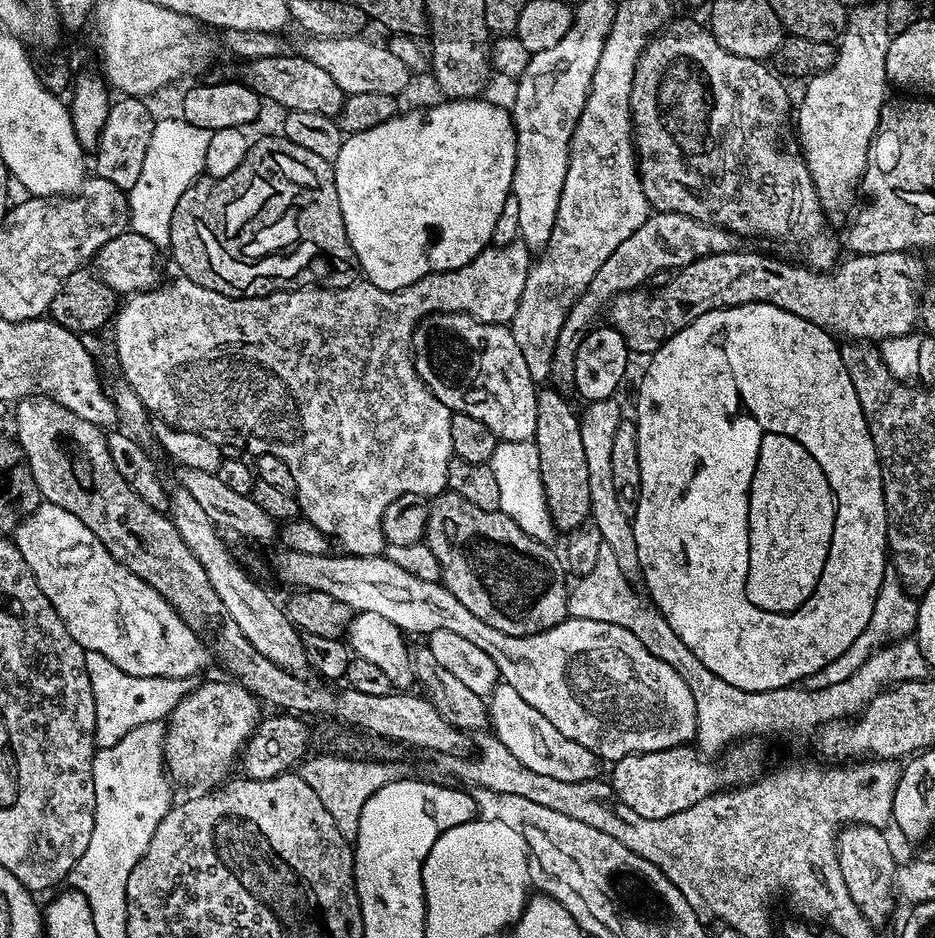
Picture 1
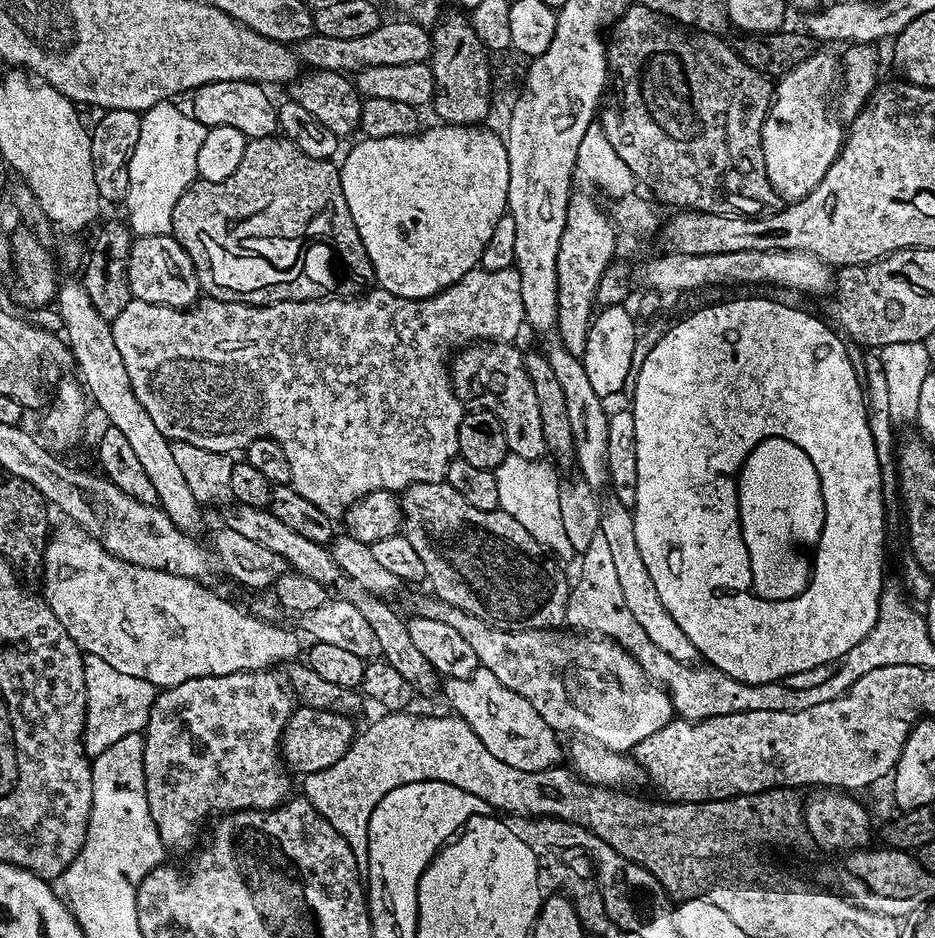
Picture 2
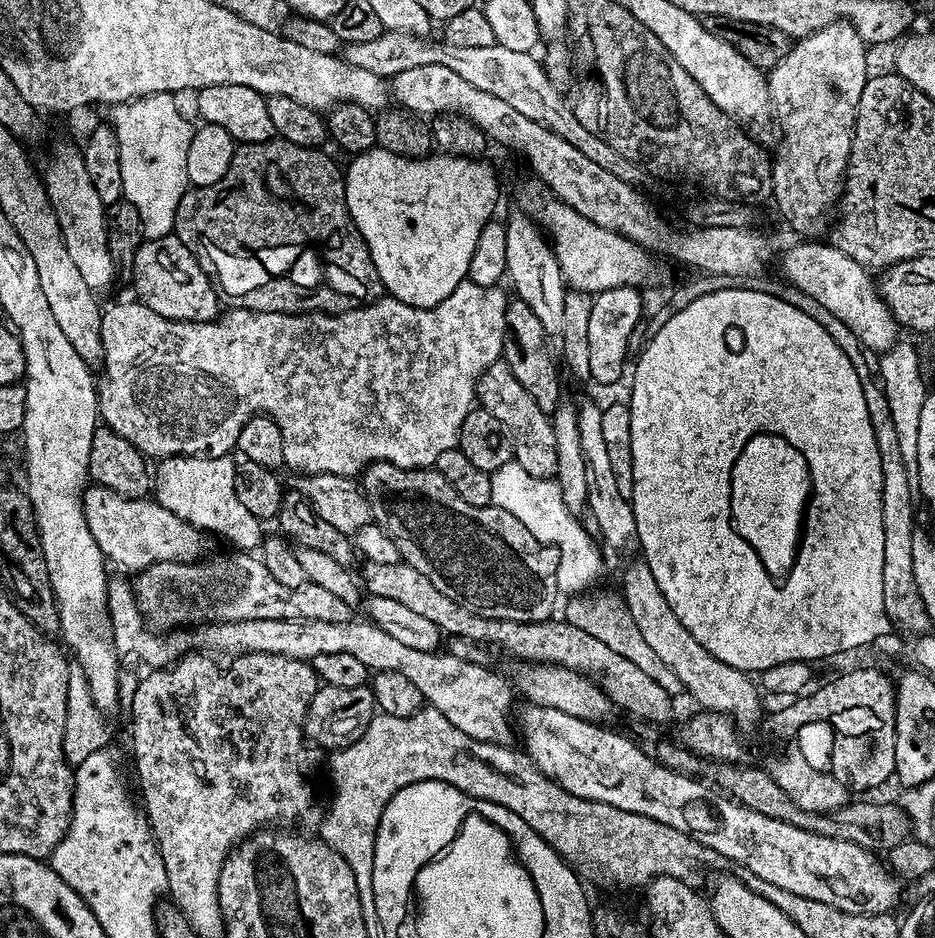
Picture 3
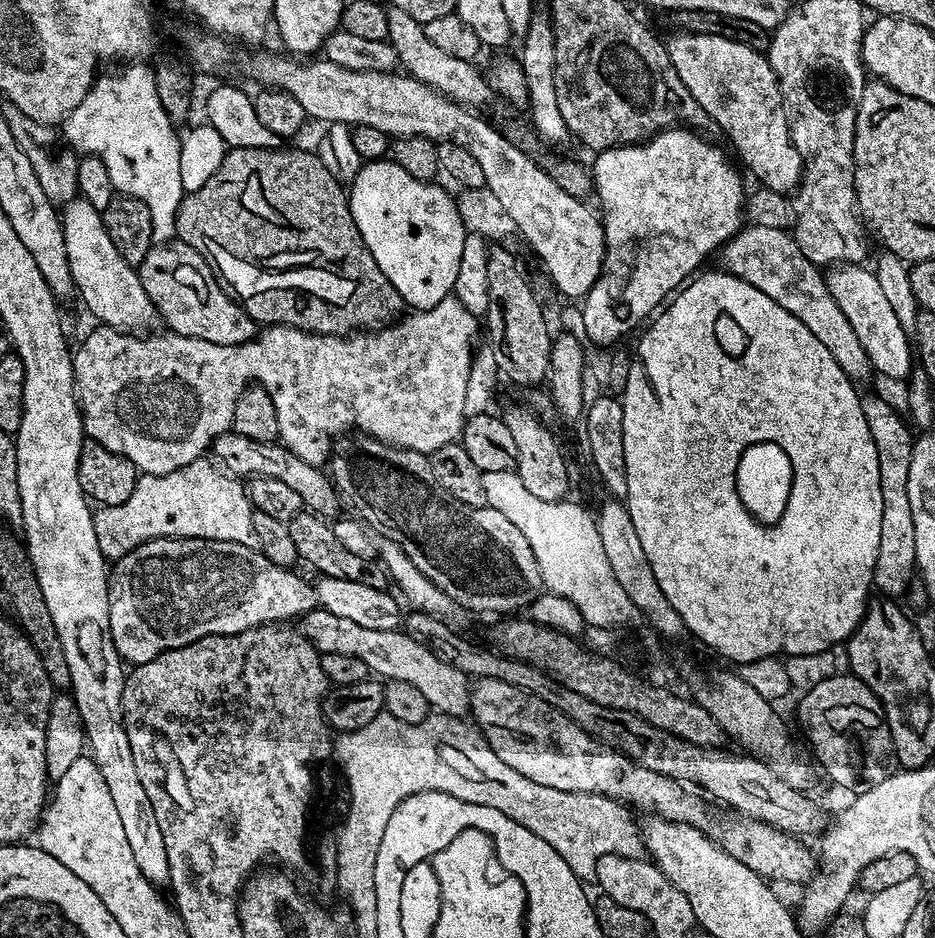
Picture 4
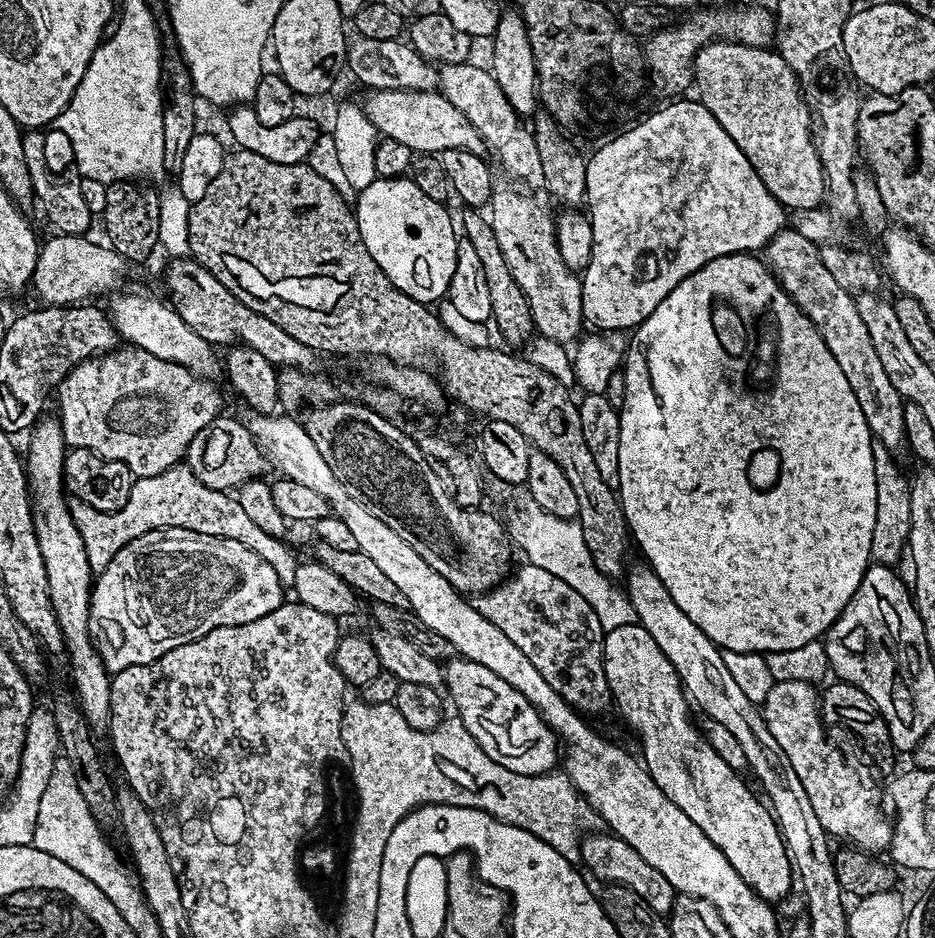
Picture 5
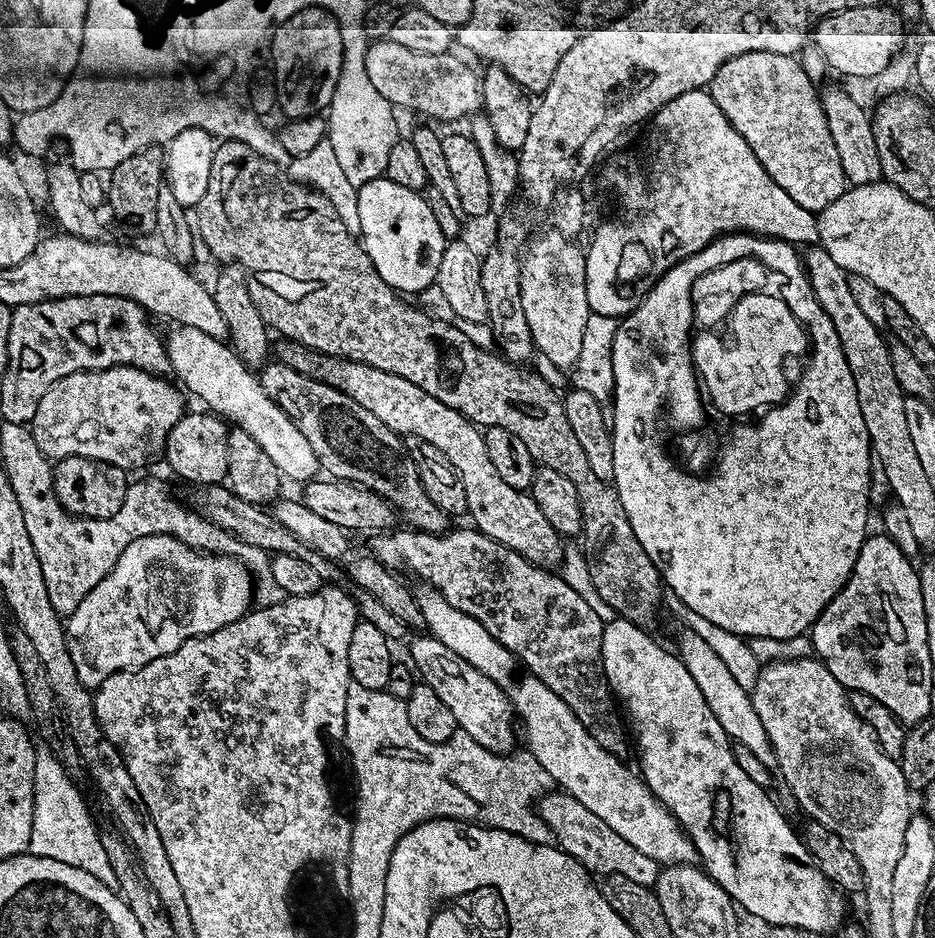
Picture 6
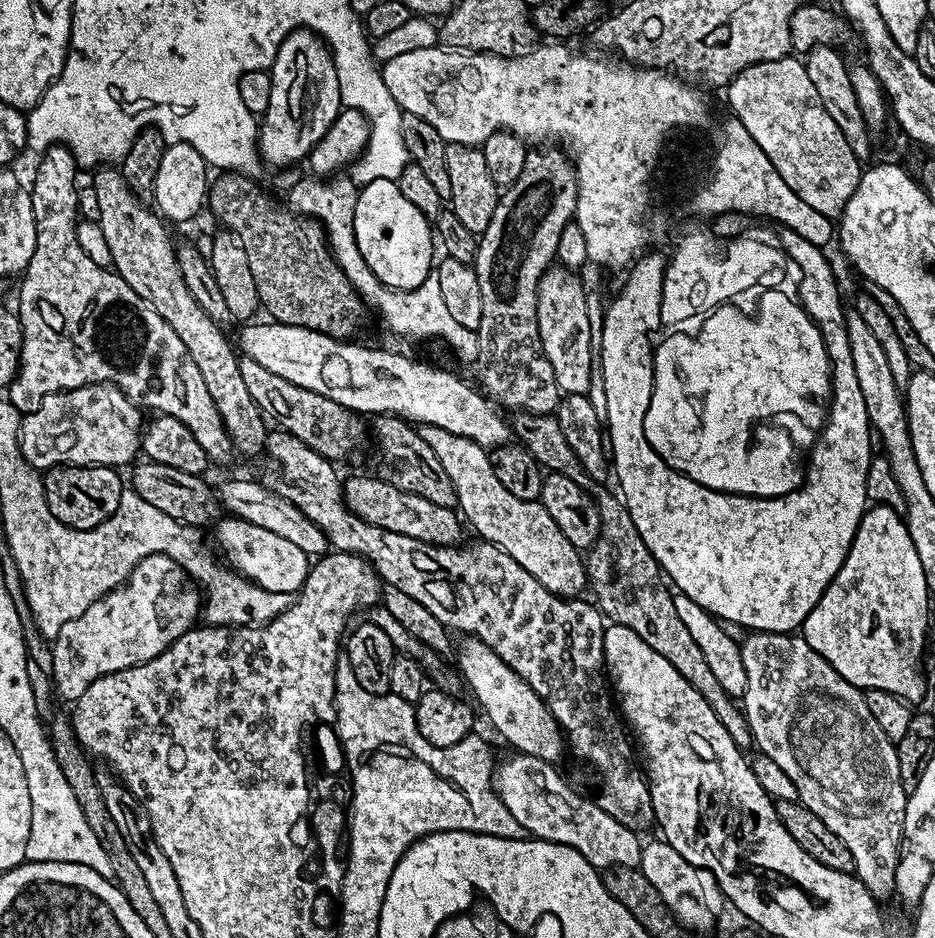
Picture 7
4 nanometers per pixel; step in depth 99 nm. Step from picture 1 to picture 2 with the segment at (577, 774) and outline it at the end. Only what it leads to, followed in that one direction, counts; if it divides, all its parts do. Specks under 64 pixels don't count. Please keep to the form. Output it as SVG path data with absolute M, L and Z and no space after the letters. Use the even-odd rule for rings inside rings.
M479 667L473 676L457 680L448 678L443 684L444 696L452 707L449 709L468 723L470 730L478 734L482 746L486 746L498 762L506 762L506 766L514 766L514 770L527 772L554 768L561 763L562 748L560 752L556 729L545 722L542 714L538 714L522 694L514 694L514 690L502 686L490 670Z

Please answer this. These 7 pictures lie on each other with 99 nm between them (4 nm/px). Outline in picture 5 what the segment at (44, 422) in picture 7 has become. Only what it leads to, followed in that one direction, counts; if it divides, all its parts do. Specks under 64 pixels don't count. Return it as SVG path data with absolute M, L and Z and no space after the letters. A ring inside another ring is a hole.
M120 346L113 351L94 355L88 360L83 360L78 366L74 366L69 370L68 375L59 381L60 393L57 394L56 400L60 403L58 419L60 421L60 429L64 435L64 443L69 449L88 448L92 452L97 452L102 458L122 462L132 471L133 477L136 478L162 474L166 470L177 467L185 459L187 448L190 446L190 442L193 441L194 436L211 423L212 420L221 415L220 392L212 383L211 379L197 376L196 373L191 372L186 366L175 364L174 362L166 362L166 358L154 358L154 354L146 354L146 350L141 348Z

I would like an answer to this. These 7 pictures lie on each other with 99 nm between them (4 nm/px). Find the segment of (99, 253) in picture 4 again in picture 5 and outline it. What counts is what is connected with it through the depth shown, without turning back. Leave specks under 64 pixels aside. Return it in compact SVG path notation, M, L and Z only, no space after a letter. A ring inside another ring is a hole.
M124 292L113 295L110 319L116 327L116 335L121 341L127 342L133 348L146 350L146 354L154 354L154 358L166 358L166 362L174 362L186 366L197 376L215 377L216 356L213 345L208 344L176 312L175 308L164 304L154 296L144 292Z

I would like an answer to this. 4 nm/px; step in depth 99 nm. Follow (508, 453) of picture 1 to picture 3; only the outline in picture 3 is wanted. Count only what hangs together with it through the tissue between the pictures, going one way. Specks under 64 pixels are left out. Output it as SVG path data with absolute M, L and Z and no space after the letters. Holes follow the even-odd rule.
M518 462L502 466L498 471L491 473L491 478L492 504L506 510L506 514L514 514L514 518L518 518L518 522L522 522L522 526L526 526L526 530L534 534L538 543L556 549L556 553L559 554L557 589L561 593L568 592L567 594L587 593L595 585L592 583L599 578L600 571L604 568L604 560L600 557L601 549L593 533L588 533L576 521L579 519L573 512L566 510L566 502L562 502L562 490L556 485L555 479L534 478L534 474L522 470Z

